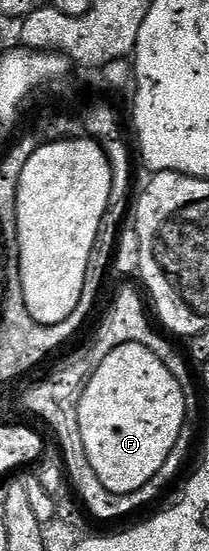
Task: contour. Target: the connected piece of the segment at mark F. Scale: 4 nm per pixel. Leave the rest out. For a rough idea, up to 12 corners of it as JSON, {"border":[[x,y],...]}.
{"border":[[145,345],[98,363],[75,433],[103,487],[139,491],[187,393]]}

